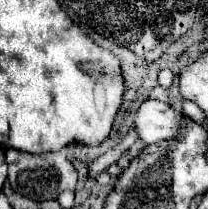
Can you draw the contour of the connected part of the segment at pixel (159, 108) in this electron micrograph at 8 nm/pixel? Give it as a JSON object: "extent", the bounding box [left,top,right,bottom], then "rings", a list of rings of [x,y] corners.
{"extent":[135,100,183,144],"rings":[[[145,100],[135,114],[135,132],[143,144],[161,142],[175,136],[181,120],[183,114],[173,110],[169,104],[159,100]]]}

